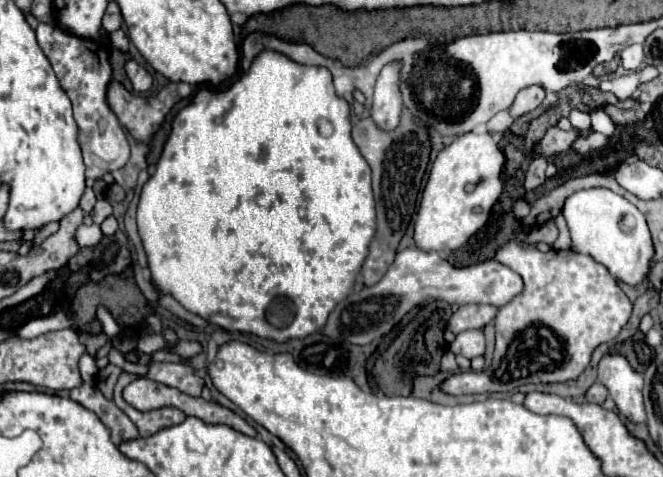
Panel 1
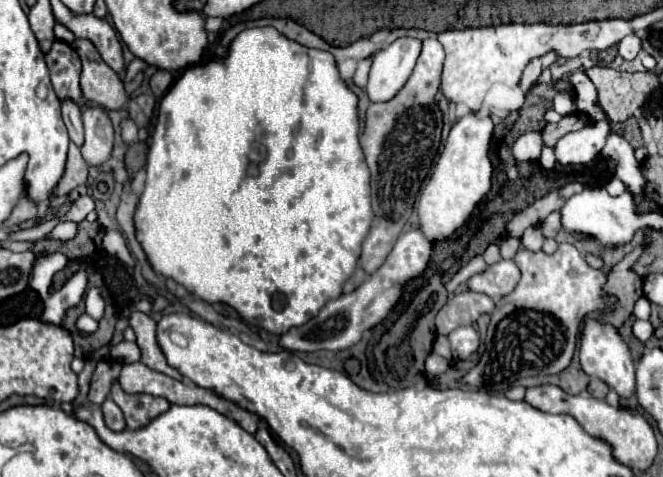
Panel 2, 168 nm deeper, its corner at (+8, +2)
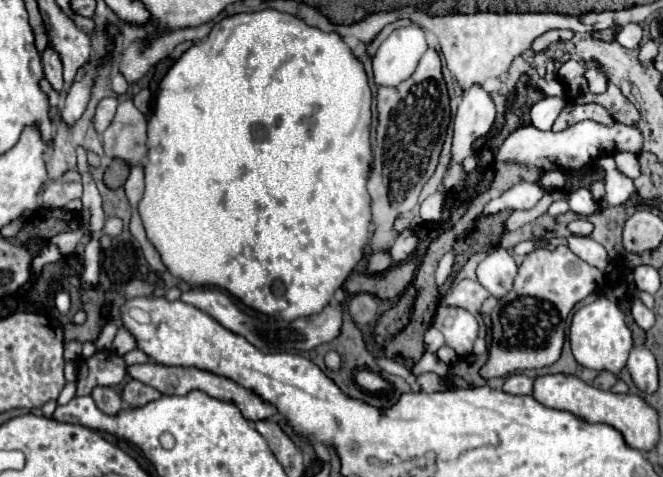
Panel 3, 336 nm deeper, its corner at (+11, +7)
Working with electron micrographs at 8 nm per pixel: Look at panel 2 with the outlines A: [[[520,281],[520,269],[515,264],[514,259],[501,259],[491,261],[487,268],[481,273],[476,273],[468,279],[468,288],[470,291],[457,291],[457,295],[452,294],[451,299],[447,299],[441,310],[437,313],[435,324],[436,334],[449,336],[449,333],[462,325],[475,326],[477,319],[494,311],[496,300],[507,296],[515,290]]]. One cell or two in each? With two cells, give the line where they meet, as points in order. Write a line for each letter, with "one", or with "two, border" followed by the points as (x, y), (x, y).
A: two, border (470, 290), (484, 292), (495, 300)

